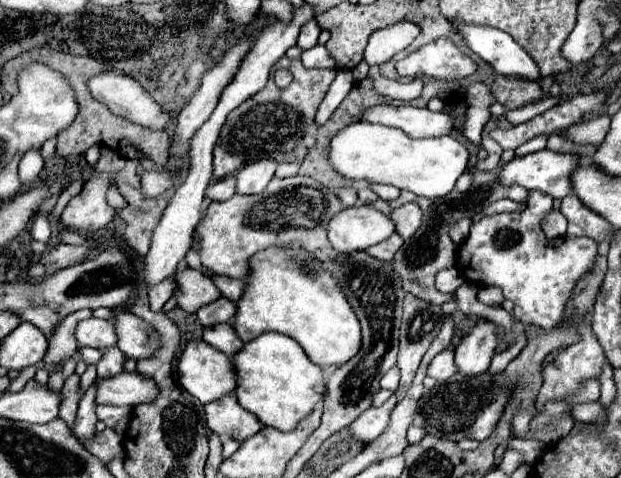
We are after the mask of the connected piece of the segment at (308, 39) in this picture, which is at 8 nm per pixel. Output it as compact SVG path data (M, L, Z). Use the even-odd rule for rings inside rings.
M310 20L310 22L306 22L306 24L302 26L300 36L298 36L298 40L296 40L296 46L298 46L300 50L308 50L308 48L312 48L312 46L318 44L318 36L320 36L320 28L318 28L316 20Z

